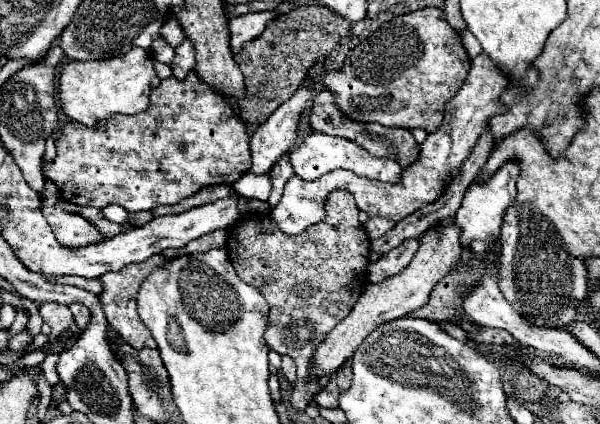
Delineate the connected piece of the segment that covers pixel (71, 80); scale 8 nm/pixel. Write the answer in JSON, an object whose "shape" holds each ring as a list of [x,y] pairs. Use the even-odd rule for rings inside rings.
{"shape":[[[131,48],[127,54],[107,60],[67,62],[59,78],[59,98],[71,120],[81,122],[87,128],[95,128],[95,124],[101,124],[107,116],[139,114],[147,110],[151,80],[155,76],[155,60],[149,52],[143,52],[143,48]]]}

